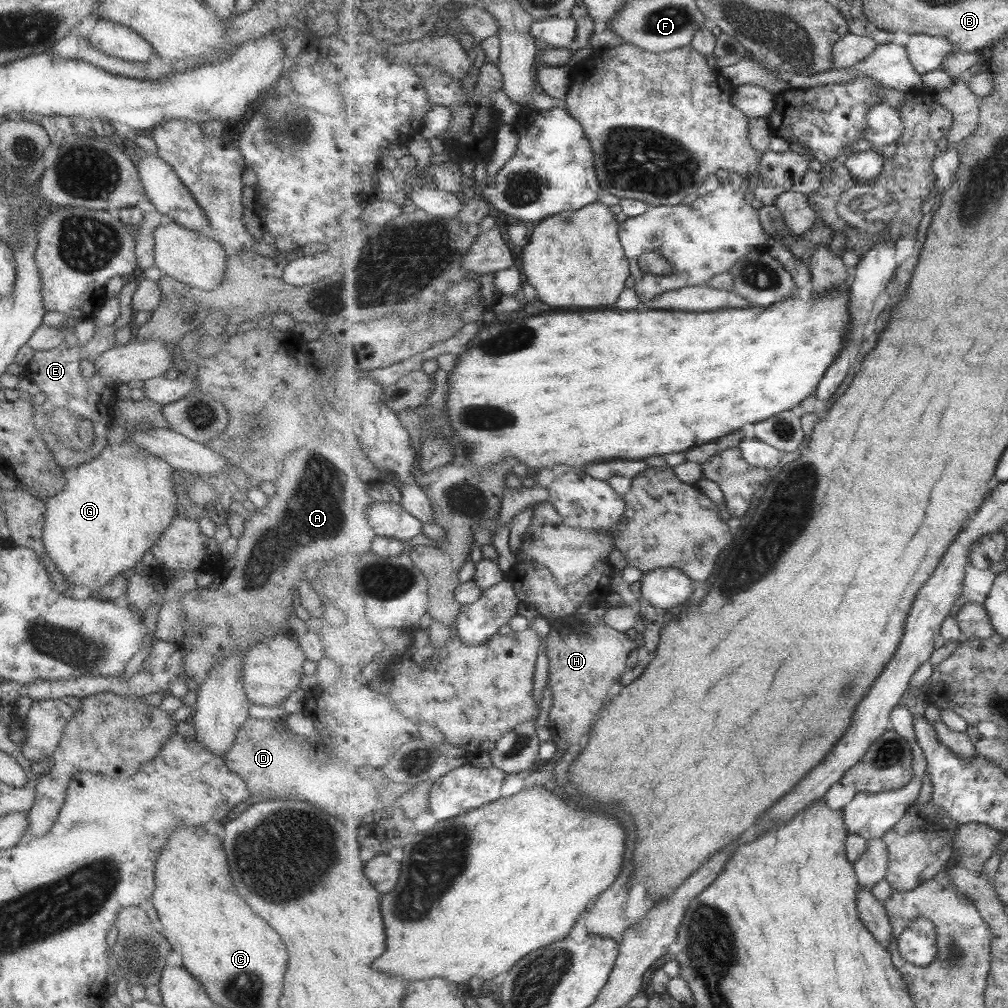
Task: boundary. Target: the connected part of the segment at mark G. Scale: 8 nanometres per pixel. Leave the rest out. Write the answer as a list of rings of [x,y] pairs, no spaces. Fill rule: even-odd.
[[[123,441],[117,445],[105,445],[105,448],[101,452],[93,457],[91,461],[83,462],[78,466],[75,466],[65,476],[65,485],[59,493],[53,495],[53,498],[43,500],[45,503],[45,520],[42,528],[42,541],[45,554],[49,557],[49,560],[53,561],[53,565],[57,567],[59,573],[63,574],[65,581],[73,583],[74,585],[87,586],[91,595],[96,595],[98,588],[102,590],[106,586],[109,580],[113,580],[113,576],[116,574],[131,573],[133,570],[141,567],[140,560],[141,556],[145,554],[145,550],[150,550],[151,547],[155,546],[161,533],[169,526],[171,519],[176,516],[176,504],[175,493],[173,492],[173,473],[174,469],[160,460],[159,457],[153,456],[149,451],[139,449],[133,441]]]

